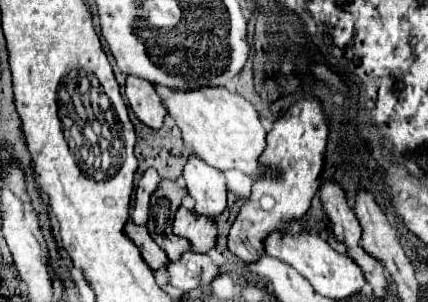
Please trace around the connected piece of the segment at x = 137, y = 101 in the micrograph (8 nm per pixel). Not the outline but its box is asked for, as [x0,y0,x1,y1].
[126,75,168,129]

